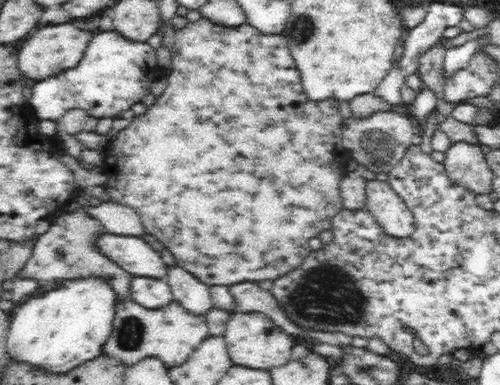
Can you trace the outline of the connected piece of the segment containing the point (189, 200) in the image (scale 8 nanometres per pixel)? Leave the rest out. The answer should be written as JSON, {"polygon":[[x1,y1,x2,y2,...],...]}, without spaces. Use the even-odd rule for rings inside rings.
{"polygon":[[201,18,187,23,175,31,171,49,172,70,168,74,166,92,142,116,134,118,126,130,116,134,116,140,104,151,101,172,106,176,105,186,115,203,132,206,144,220,147,238,152,234,176,256,178,266,192,272,206,285,229,286,238,282,278,280,295,271,313,252,309,247,312,238,332,228,333,218,343,210,339,185,345,177,338,168,326,166,322,160,334,158,334,146,326,146,326,138,340,138,344,121,338,110,338,101,323,100,314,103,306,98,299,72,288,54,284,35,258,35,254,27,244,23,234,27,217,25]]}

